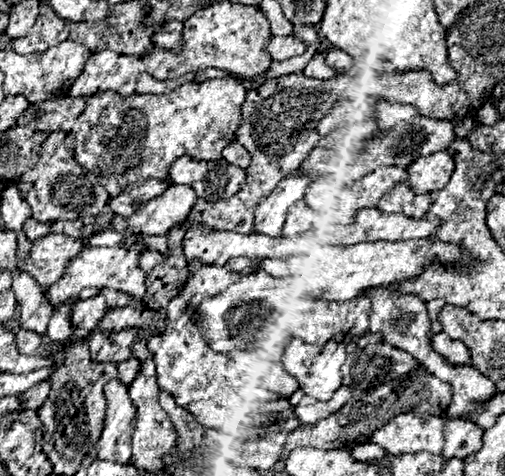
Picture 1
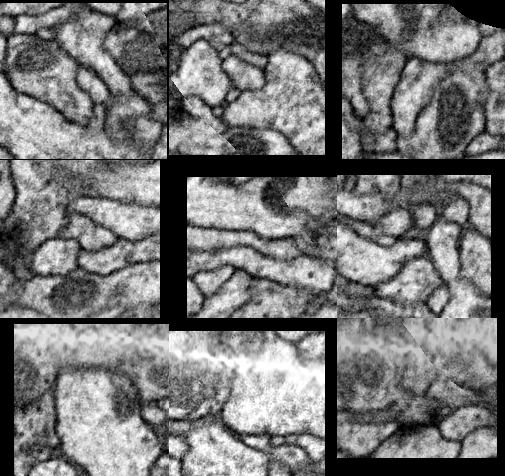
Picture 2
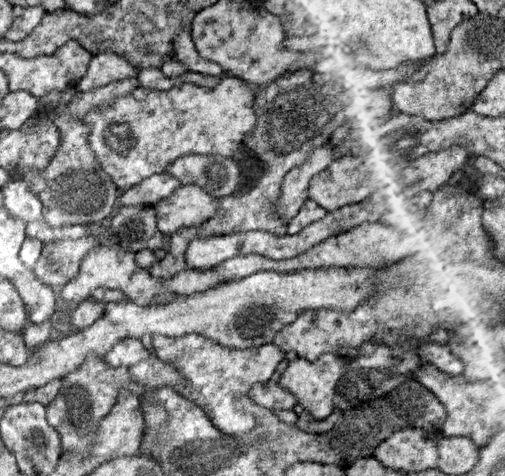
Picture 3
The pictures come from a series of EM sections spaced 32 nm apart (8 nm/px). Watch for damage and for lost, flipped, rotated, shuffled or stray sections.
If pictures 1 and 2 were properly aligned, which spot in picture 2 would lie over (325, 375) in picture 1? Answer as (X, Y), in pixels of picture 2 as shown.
(193, 64)

